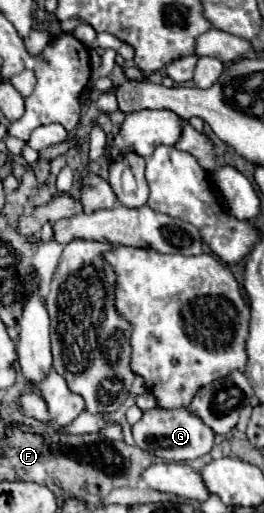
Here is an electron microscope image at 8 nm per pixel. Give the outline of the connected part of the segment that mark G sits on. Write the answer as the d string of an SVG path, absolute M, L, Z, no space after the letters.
M152 408L142 414L142 418L132 426L132 436L136 446L142 450L170 462L184 462L184 460L196 460L200 456L206 456L212 446L216 432L206 426L196 414L192 414L188 408L172 408L172 410L162 410L162 408Z

